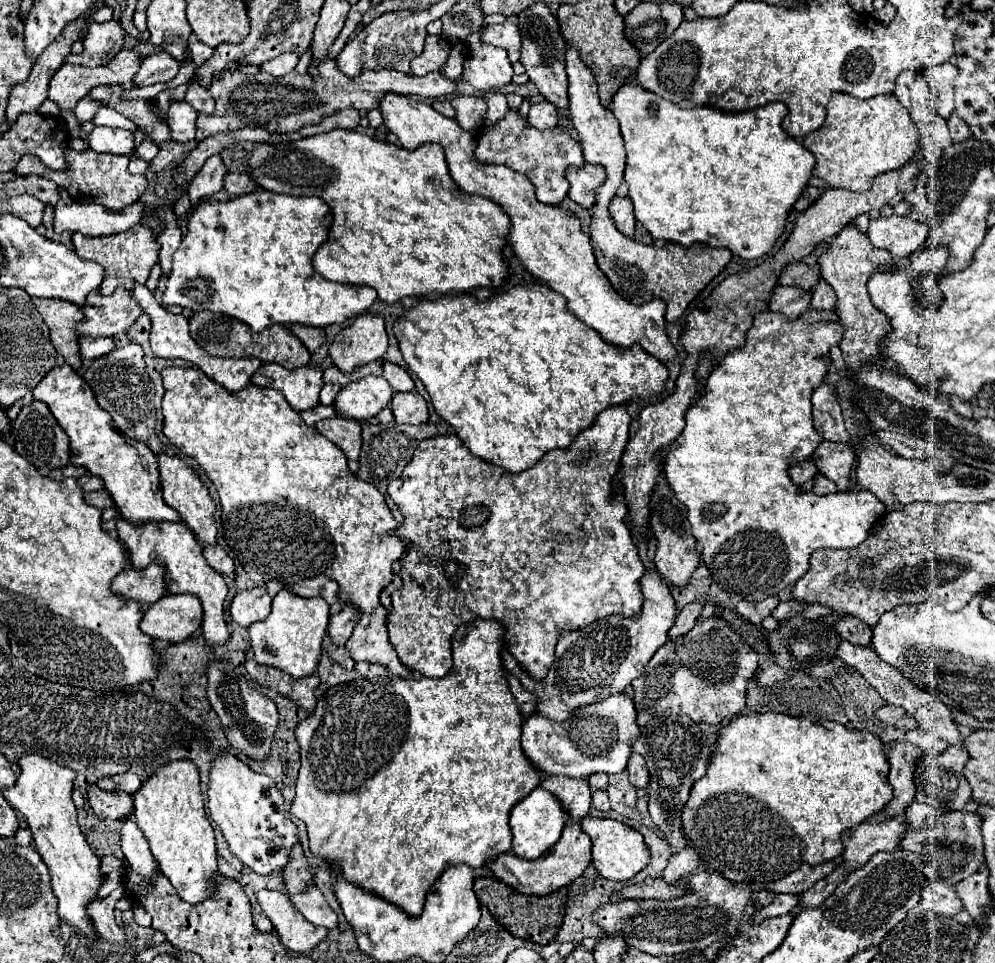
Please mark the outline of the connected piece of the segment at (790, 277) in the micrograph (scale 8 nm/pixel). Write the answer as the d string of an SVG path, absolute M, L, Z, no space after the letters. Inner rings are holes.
M794 262L794 264L788 264L784 268L784 272L780 274L778 284L780 286L798 286L802 290L810 290L818 282L818 278L820 278L818 268L814 270L814 268L806 266L806 264L796 264Z

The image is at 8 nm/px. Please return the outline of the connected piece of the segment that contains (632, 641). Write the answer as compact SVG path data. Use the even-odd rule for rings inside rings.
M646 572L640 582L644 590L642 612L634 618L624 618L618 614L608 616L582 630L564 634L558 640L556 658L548 672L550 678L544 678L542 682L532 682L530 676L512 658L512 654L508 650L502 650L504 670L514 674L520 680L522 688L538 698L536 714L564 722L576 708L596 704L612 694L622 694L636 678L642 676L644 666L654 656L654 652L668 642L668 630L672 628L678 610L668 592L668 586L658 572Z

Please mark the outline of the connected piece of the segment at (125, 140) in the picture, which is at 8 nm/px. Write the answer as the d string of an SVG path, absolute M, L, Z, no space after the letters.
M96 126L92 132L78 134L90 150L106 154L130 154L134 150L134 136L128 130L114 130L106 126Z

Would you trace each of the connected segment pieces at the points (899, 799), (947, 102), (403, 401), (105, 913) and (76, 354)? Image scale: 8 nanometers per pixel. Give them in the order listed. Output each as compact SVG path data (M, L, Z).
M896 742L892 750L888 752L890 760L890 774L888 782L894 790L892 800L886 804L880 816L900 816L904 814L904 808L908 802L914 800L914 782L912 782L912 772L914 772L914 762L920 756L920 748L908 744L908 742Z
M950 62L926 70L926 82L930 84L936 96L932 106L944 118L948 118L954 112L954 80L958 74L958 68Z
M416 390L394 394L390 408L398 424L424 424L428 420L428 404Z
M116 888L110 896L106 898L96 898L92 902L88 902L86 912L94 922L96 932L100 932L104 936L104 940L108 940L110 944L126 944L126 936L124 932L118 928L118 924L114 922L114 904L124 896L124 888Z
M32 298L34 306L42 314L44 322L50 328L50 340L56 352L72 366L80 368L80 350L76 336L76 322L84 318L76 304L68 304L68 300L52 300L52 298Z

